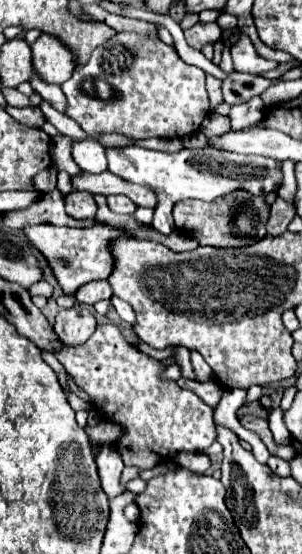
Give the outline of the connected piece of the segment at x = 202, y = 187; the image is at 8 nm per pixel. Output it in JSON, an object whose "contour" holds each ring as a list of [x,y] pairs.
{"contour":[[[139,146],[119,148],[119,150],[107,150],[107,162],[109,170],[115,176],[121,176],[123,180],[149,186],[155,190],[159,198],[159,206],[155,210],[153,228],[161,234],[173,232],[173,204],[197,198],[211,202],[215,198],[223,198],[235,190],[245,190],[253,196],[267,196],[281,188],[283,184],[283,164],[265,156],[245,156],[245,154],[233,154],[233,152],[219,152],[215,148],[185,148],[175,154],[159,152],[159,150],[147,150]]]}

